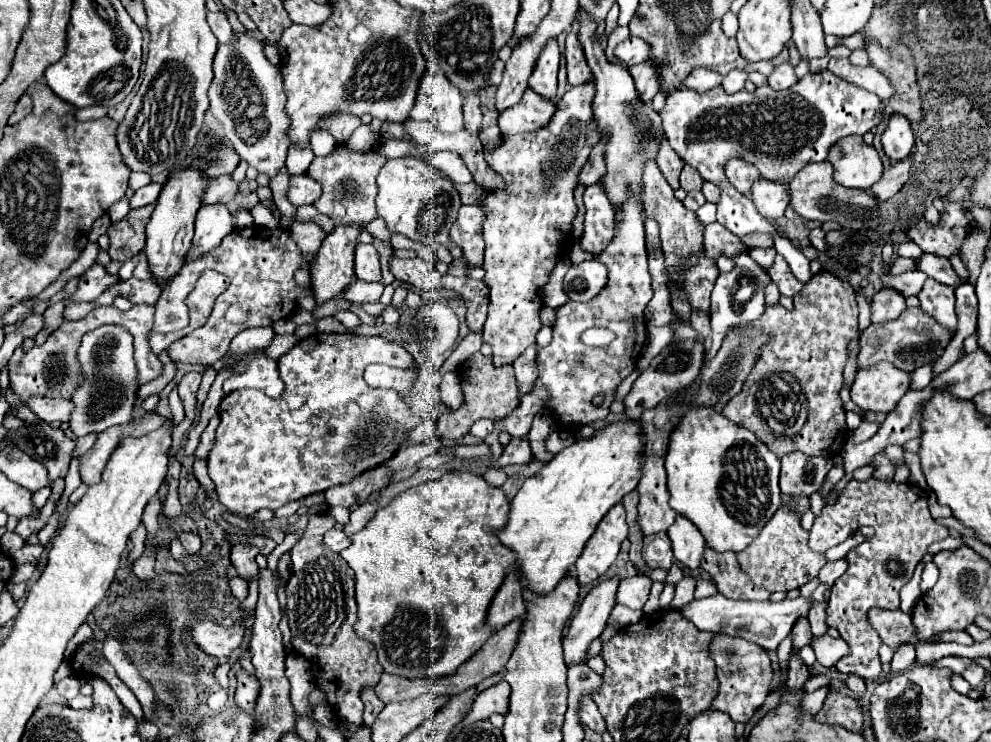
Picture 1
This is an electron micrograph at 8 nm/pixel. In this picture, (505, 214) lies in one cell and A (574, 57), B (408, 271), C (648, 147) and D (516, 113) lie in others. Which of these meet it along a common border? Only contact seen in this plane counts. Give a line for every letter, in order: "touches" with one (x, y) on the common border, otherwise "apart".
A: touches (582, 84)
B: apart
C: touches (592, 110)
D: touches (534, 129)

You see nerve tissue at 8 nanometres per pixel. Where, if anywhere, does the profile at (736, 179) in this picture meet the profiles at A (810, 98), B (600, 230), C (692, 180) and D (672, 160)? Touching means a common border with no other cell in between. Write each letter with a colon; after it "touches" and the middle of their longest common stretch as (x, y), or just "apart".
A: touches (729, 180)
B: apart
C: apart
D: apart

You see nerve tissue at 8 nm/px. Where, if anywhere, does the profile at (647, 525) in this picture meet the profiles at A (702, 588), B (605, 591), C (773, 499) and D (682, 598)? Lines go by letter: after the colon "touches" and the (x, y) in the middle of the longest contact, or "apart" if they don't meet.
A: apart
B: apart
C: touches (669, 495)
D: apart

